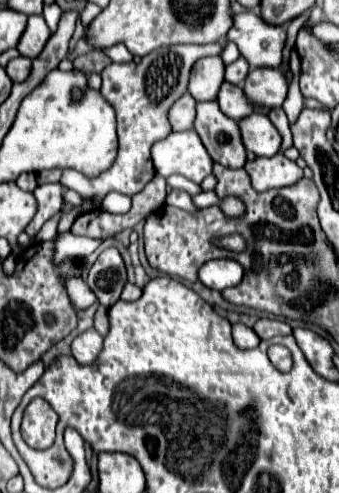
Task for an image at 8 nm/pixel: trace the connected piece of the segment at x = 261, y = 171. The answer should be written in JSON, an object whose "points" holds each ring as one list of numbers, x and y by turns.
{"points":[[276,153,274,157,256,157,254,161,246,161,244,169,250,175,252,187,260,193,274,187,286,187,302,177,302,169,294,161,286,159,282,153]]}

